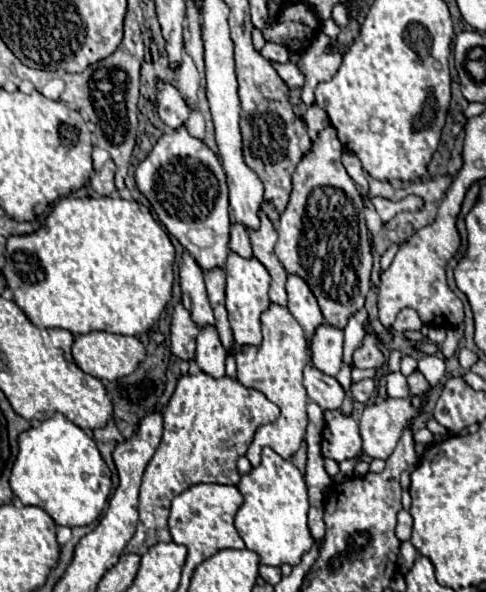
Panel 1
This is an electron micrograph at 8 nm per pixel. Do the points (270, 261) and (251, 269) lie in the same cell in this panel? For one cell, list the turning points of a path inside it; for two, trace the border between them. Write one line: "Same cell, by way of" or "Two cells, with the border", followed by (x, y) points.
Two cells, with the border (253, 255), (255, 259), (262, 262), (270, 273), (269, 297), (271, 302)

